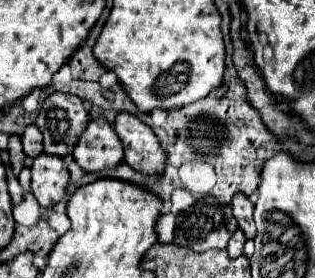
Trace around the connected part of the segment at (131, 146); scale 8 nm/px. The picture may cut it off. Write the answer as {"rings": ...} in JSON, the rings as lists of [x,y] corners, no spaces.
{"rings":[[[119,113],[115,131],[125,149],[125,163],[143,175],[163,175],[165,153],[159,147],[155,133],[131,113]]]}

